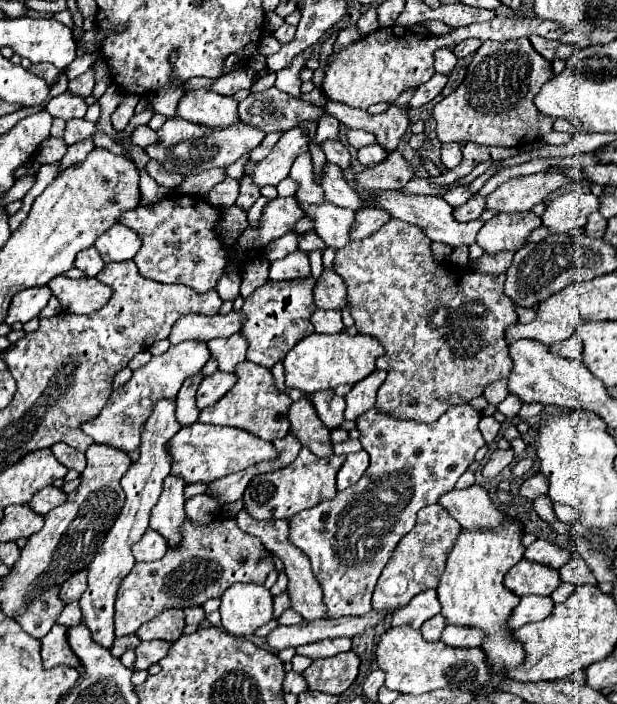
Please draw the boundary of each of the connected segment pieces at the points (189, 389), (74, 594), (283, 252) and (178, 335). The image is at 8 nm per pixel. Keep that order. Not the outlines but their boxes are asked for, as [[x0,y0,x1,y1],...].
[[177,372,205,426],[61,568,87,602],[265,234,301,260],[169,310,245,344]]

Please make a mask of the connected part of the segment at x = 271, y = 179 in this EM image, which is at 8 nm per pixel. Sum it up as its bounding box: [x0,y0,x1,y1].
[243,128,309,188]

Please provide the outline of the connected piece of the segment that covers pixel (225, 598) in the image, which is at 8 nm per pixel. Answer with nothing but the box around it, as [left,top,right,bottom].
[221,584,273,636]

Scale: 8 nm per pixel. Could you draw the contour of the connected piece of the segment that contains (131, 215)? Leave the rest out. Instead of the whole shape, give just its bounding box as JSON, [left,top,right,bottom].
[119,194,229,292]

